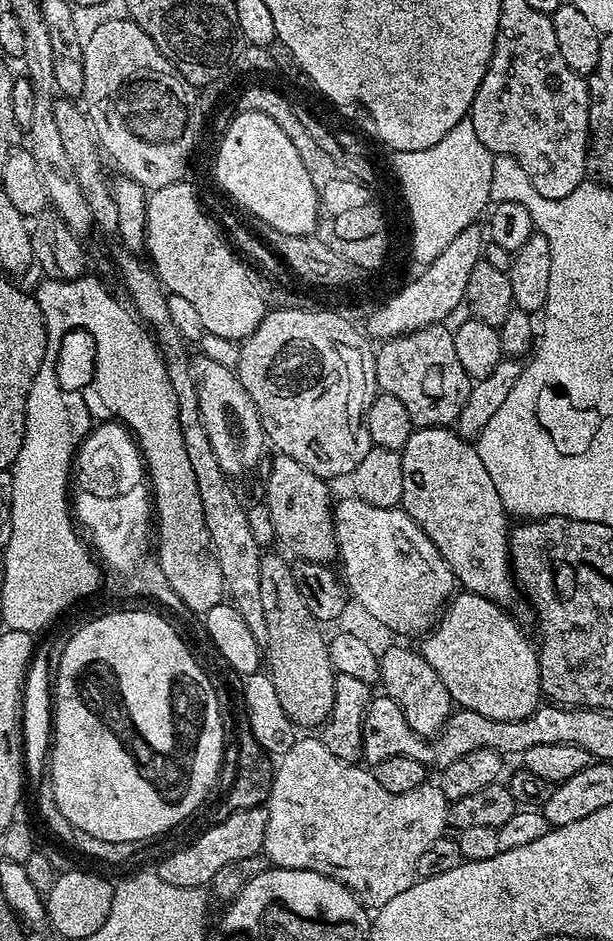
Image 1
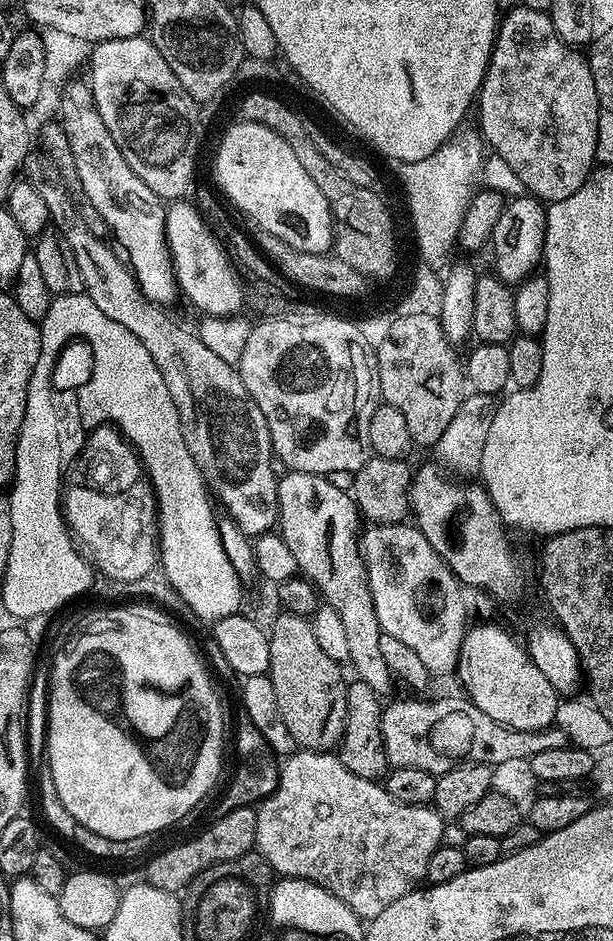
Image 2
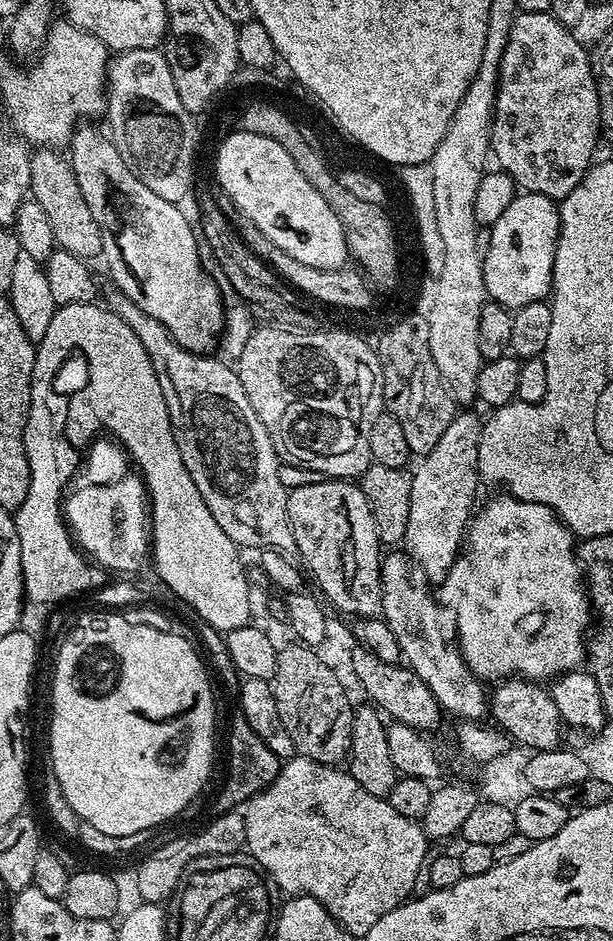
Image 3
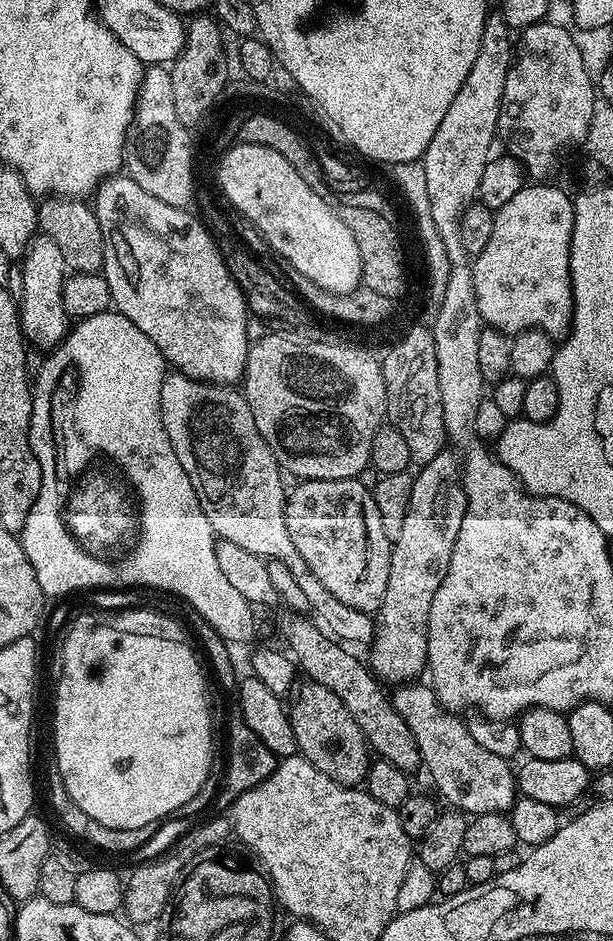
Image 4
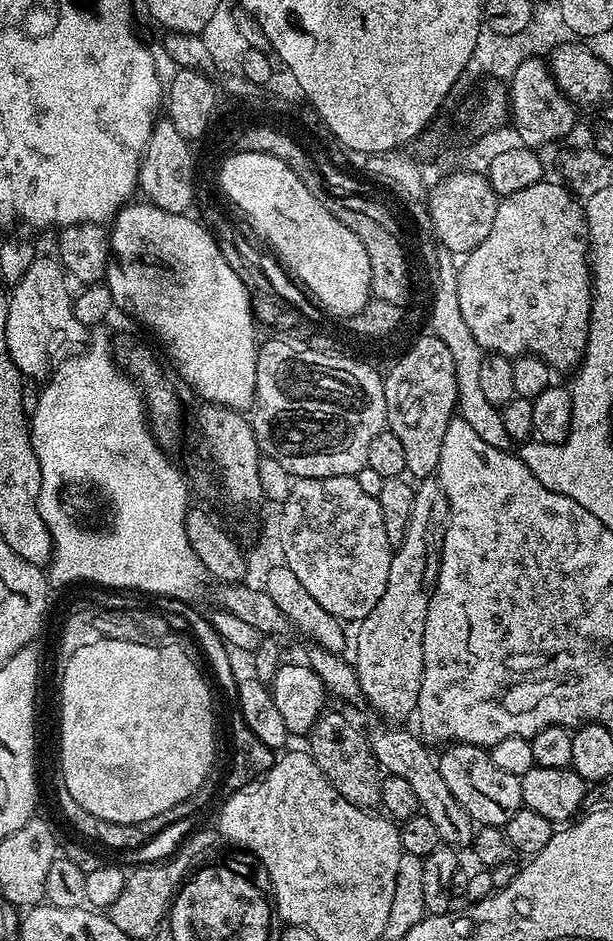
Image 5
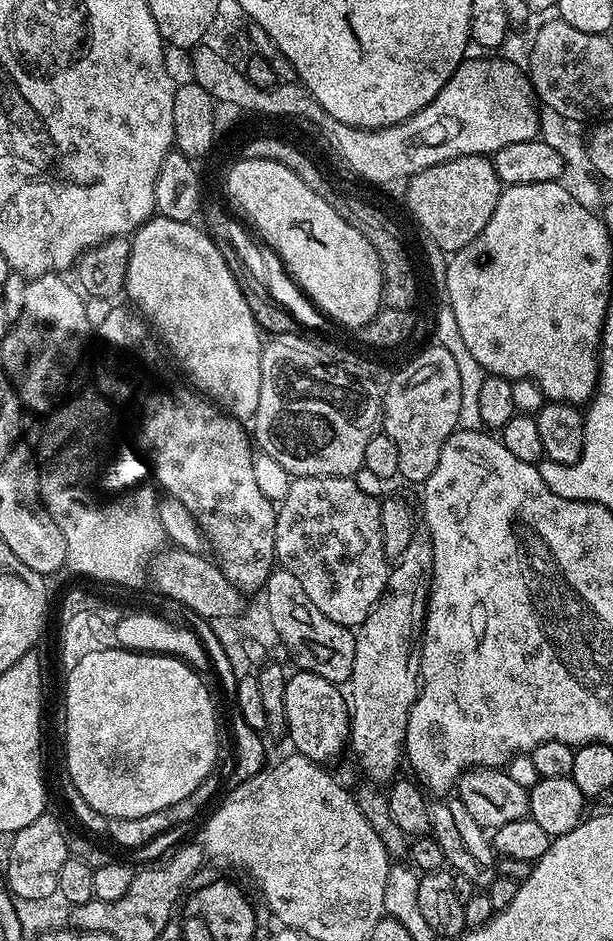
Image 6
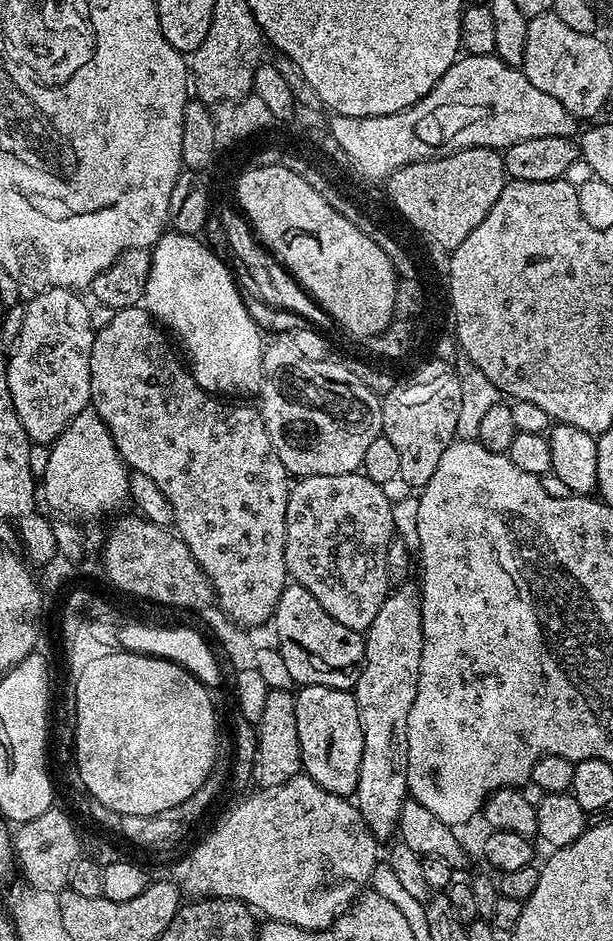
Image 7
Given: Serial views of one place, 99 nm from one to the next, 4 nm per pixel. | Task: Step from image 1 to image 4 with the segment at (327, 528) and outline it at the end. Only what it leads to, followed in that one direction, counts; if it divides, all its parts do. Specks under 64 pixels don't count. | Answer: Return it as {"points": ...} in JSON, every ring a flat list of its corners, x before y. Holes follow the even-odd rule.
{"points":[[353,478,350,480,305,480,297,483,297,488,293,492,291,489,287,493,284,517,286,518,286,530,290,530,290,539,294,541,294,546,298,546,298,554,302,554,302,558,306,558,306,566,320,579,322,586,326,586,326,590,330,590,330,594,334,594,334,598,338,598,338,602,346,602,346,606,350,606,354,610,372,614,379,609,382,598,386,594,386,582,390,578,393,541,386,538,386,530,382,530,382,518,378,518,378,506,374,502,369,485,364,485,362,481,363,479],[409,682,397,685,390,694,393,707,398,710,414,734,415,744,423,767,427,768,437,790,453,809,467,815,507,813,518,796,515,771,511,763,484,750,470,736,465,721,441,707,431,685]]}

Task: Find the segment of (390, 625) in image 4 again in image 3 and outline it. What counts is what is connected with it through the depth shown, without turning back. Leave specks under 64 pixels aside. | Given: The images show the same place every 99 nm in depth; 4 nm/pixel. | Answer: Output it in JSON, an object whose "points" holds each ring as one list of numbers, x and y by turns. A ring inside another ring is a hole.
{"points":[[472,410,457,411,442,438,438,438,434,450,430,450,430,454,426,454,412,472,410,518,406,522,402,548,432,586,443,584,450,566,460,555,474,512,472,503,476,500,476,487,482,484,478,466,482,420,468,411]]}

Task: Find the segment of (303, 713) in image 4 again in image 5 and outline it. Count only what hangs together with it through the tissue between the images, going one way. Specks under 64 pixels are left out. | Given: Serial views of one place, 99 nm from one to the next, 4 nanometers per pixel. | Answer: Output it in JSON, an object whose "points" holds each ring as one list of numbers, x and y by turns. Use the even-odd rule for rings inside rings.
{"points":[[328,710,316,719,311,732,307,733,307,740,307,751,318,770,322,770,330,786,334,786,334,790,338,790,338,794,342,794,346,802,350,802,355,808,380,808,382,769,374,758,372,745,368,743,368,737,363,731,360,733,342,713]]}

